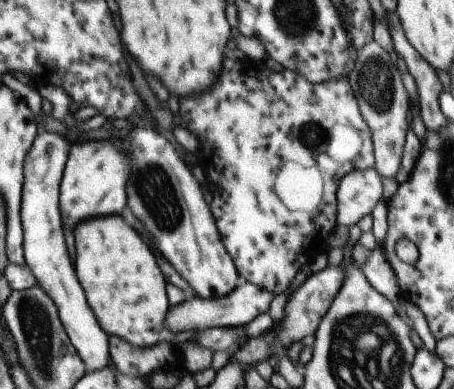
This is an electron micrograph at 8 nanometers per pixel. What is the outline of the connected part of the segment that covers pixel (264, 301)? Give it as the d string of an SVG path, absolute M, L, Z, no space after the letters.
M242 280L230 294L221 299L191 299L181 305L169 307L169 315L165 317L165 323L173 333L199 331L209 327L247 326L257 315L268 311L274 295L265 288Z

